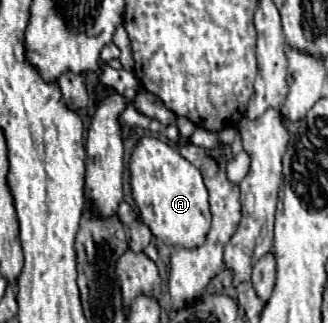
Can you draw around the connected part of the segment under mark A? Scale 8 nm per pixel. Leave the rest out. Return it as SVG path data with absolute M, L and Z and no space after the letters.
M142 136L132 148L128 170L132 198L142 222L150 228L150 232L166 246L200 246L210 230L210 210L208 192L198 168L194 168L184 156L178 154L178 150L160 138Z

